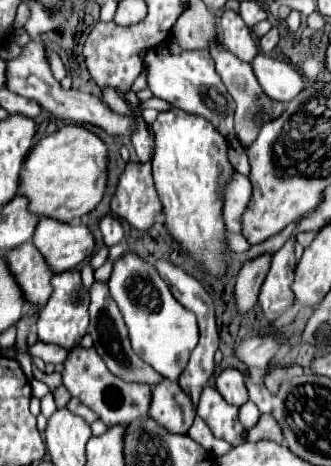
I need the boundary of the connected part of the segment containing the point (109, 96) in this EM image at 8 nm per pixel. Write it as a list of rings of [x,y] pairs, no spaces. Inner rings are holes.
[[[108,88],[108,90],[102,92],[102,100],[104,100],[112,110],[116,110],[116,114],[134,114],[134,110],[128,108],[126,100],[124,100],[118,92],[114,92],[112,88]]]

